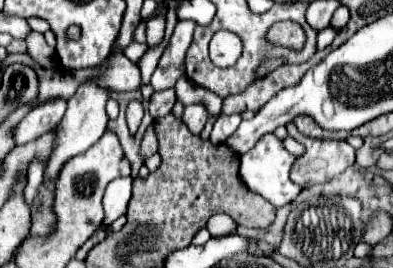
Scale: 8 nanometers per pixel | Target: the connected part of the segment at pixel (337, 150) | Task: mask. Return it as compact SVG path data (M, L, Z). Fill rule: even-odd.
M292 122L286 124L286 128L292 138L306 146L306 154L300 156L292 168L292 180L296 180L296 184L324 184L354 164L354 148L344 140L304 136Z

